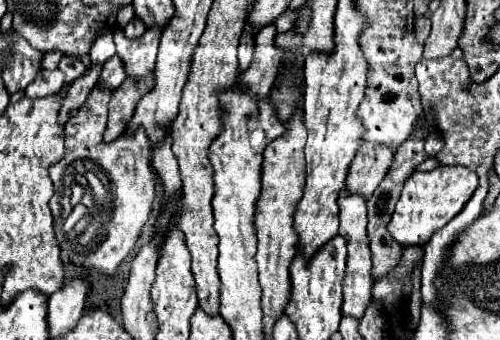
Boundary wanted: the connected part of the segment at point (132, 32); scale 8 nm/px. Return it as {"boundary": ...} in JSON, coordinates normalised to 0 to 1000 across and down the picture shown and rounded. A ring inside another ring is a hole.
{"boundary":[[[270,50],[270,56],[262,56],[262,62],[250,74],[246,97],[250,97],[254,115],[274,115],[274,109],[282,109],[282,97],[290,97],[290,68]]]}

